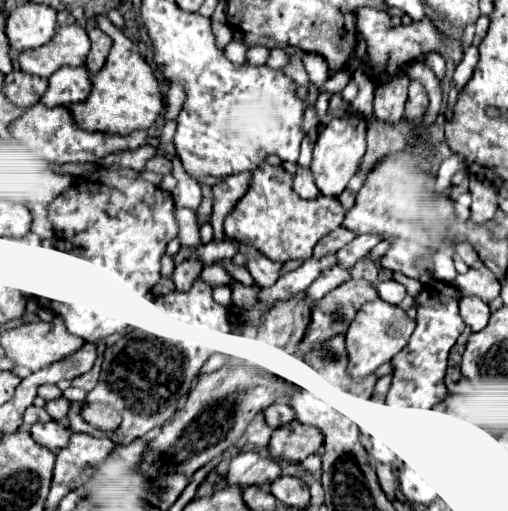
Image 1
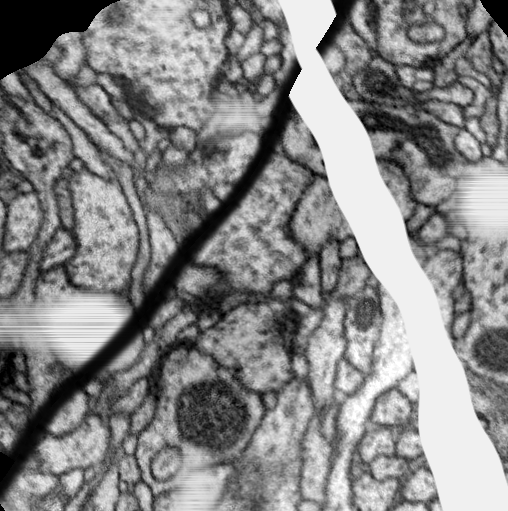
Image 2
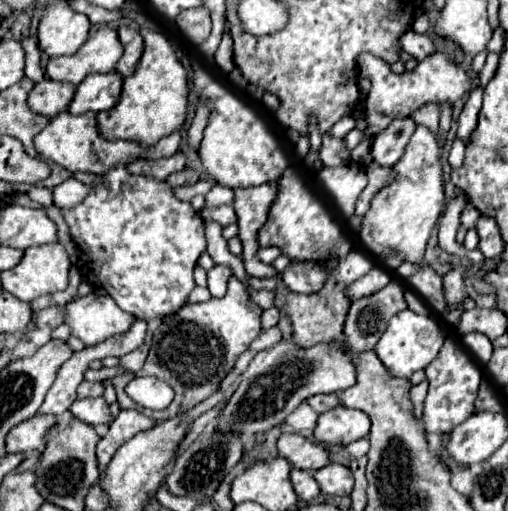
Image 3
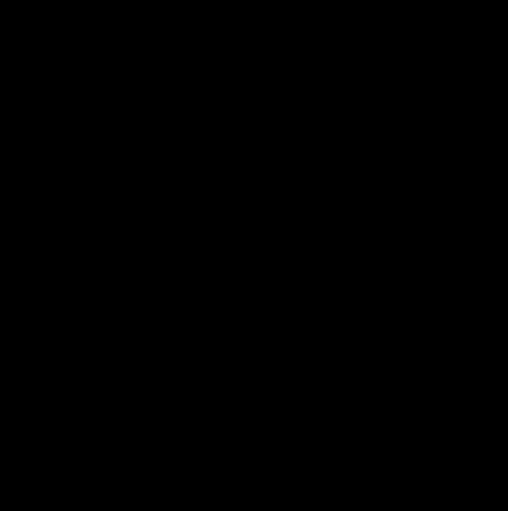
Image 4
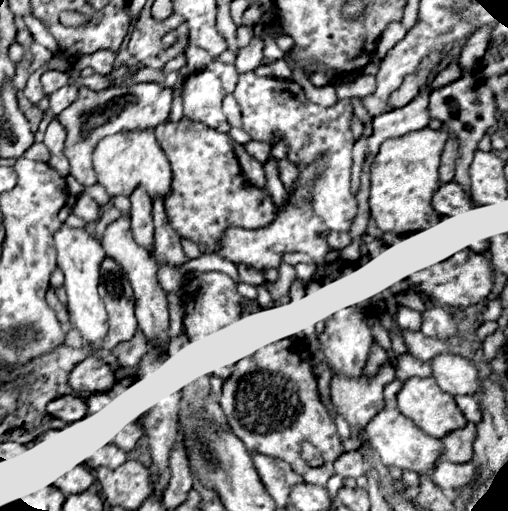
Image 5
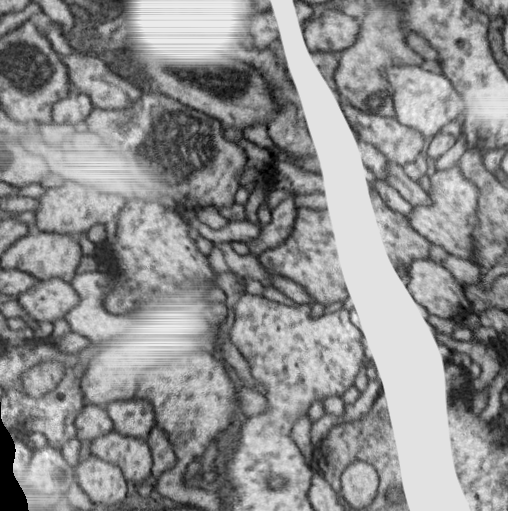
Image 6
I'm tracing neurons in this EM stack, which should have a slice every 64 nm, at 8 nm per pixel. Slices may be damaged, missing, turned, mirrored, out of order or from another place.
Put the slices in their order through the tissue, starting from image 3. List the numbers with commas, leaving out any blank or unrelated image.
3, 1, 6, 5, 2

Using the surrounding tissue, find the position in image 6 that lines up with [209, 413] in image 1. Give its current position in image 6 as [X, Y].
[239, 99]

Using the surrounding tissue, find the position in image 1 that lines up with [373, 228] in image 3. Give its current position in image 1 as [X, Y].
[368, 197]

